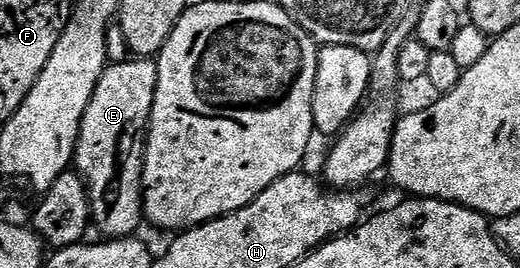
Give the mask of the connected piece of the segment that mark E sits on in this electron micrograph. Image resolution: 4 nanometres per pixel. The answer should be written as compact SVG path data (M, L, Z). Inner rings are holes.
M129 59L118 63L117 65L109 64L104 70L102 79L98 83L98 87L94 91L94 95L90 99L90 107L86 107L86 115L82 119L82 127L80 128L80 138L76 140L76 156L74 158L75 168L81 177L84 178L84 184L88 186L88 204L90 206L90 221L93 226L96 225L101 229L103 236L108 239L117 237L131 237L137 231L140 221L145 220L144 215L144 199L142 196L142 186L144 184L144 143L148 132L148 121L152 118L152 104L154 103L154 95L158 87L158 65L152 59Z

